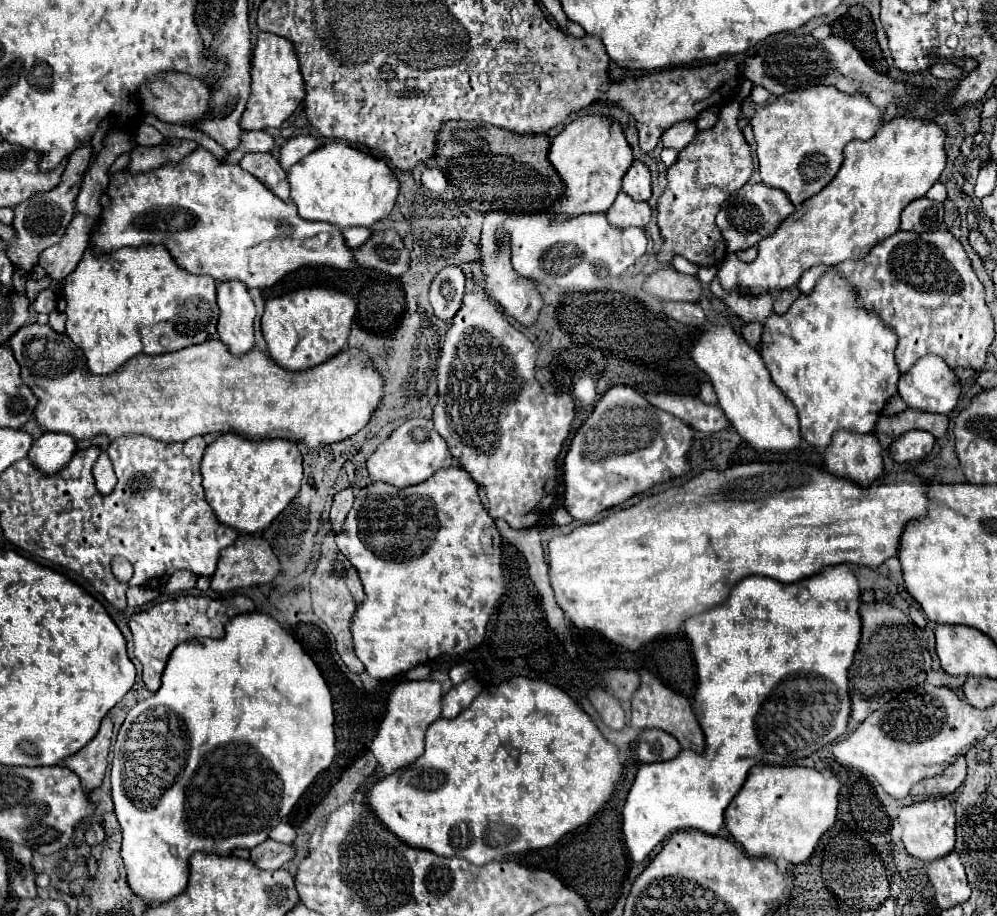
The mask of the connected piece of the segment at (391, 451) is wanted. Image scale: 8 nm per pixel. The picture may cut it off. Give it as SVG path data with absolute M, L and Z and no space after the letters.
M415 418L401 424L383 444L379 444L379 448L367 460L369 474L377 482L387 482L397 488L421 484L437 470L449 468L451 464L453 464L453 456L449 454L445 440L435 432L433 420L427 420L427 418Z

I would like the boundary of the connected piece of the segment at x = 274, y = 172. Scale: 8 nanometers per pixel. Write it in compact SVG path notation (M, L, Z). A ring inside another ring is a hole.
M247 154L239 166L243 170L247 170L249 174L253 174L261 184L265 184L275 196L279 196L285 202L290 201L290 186L287 181L287 174L281 164L277 162L277 158L273 158L271 154Z

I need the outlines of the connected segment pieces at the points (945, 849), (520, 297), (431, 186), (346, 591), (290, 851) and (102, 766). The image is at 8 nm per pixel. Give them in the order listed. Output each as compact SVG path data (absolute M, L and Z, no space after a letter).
M931 798L925 802L917 802L913 806L907 806L899 812L899 824L903 828L901 840L905 844L905 850L923 860L933 862L937 858L943 858L953 852L955 846L955 812L949 798Z
M487 212L485 220L483 220L483 234L481 234L481 248L479 248L479 264L481 264L481 272L483 278L487 282L487 296L493 304L501 306L501 310L505 314L509 314L511 318L515 318L519 324L523 326L533 326L537 322L539 310L543 306L543 298L535 286L533 280L519 276L513 266L511 266L511 240L509 236L503 236L503 224L507 218L511 218L513 214L509 212Z
M423 168L423 172L421 172L421 184L429 192L437 192L437 194L447 190L447 180L441 174L441 170L437 170L437 168Z
M329 532L325 538L323 538L323 544L321 544L321 556L319 556L319 562L317 562L317 568L311 576L311 582L309 582L309 588L311 588L311 600L313 600L313 610L315 614L329 626L331 634L333 634L333 640L335 640L335 650L343 658L343 662L347 664L347 668L355 674L361 674L363 672L363 664L361 660L355 656L353 652L353 638L351 638L351 632L349 632L349 622L351 622L351 616L355 612L355 608L363 602L363 586L361 586L361 580L355 572L355 568L351 566L351 562L337 550L335 546L335 532Z
M267 838L263 844L259 844L251 850L251 860L263 870L279 870L287 862L291 862L293 856L295 856L293 844L275 842L271 838Z
M107 716L101 720L101 728L97 736L85 748L81 748L75 756L69 756L63 762L69 770L73 770L79 776L85 792L99 788L103 782L105 770L107 770L111 736L113 736L113 724L111 724L111 718Z

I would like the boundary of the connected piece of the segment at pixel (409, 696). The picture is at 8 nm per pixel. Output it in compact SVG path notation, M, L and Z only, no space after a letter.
M407 680L407 682L401 682L399 686L395 686L395 690L389 694L389 700L387 700L387 714L379 726L379 732L371 744L371 752L377 760L377 766L381 770L377 770L373 774L375 780L383 778L383 776L389 776L401 768L407 768L411 766L421 754L423 754L423 740L425 740L425 730L441 718L441 684L437 680Z

